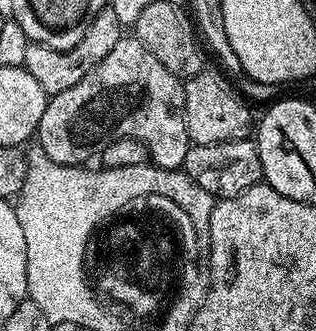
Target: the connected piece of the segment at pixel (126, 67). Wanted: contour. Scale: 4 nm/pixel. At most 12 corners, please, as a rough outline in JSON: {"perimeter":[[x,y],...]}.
{"perimeter":[[136,38],[46,99],[35,140],[81,166],[135,138],[191,143],[184,83]]}

